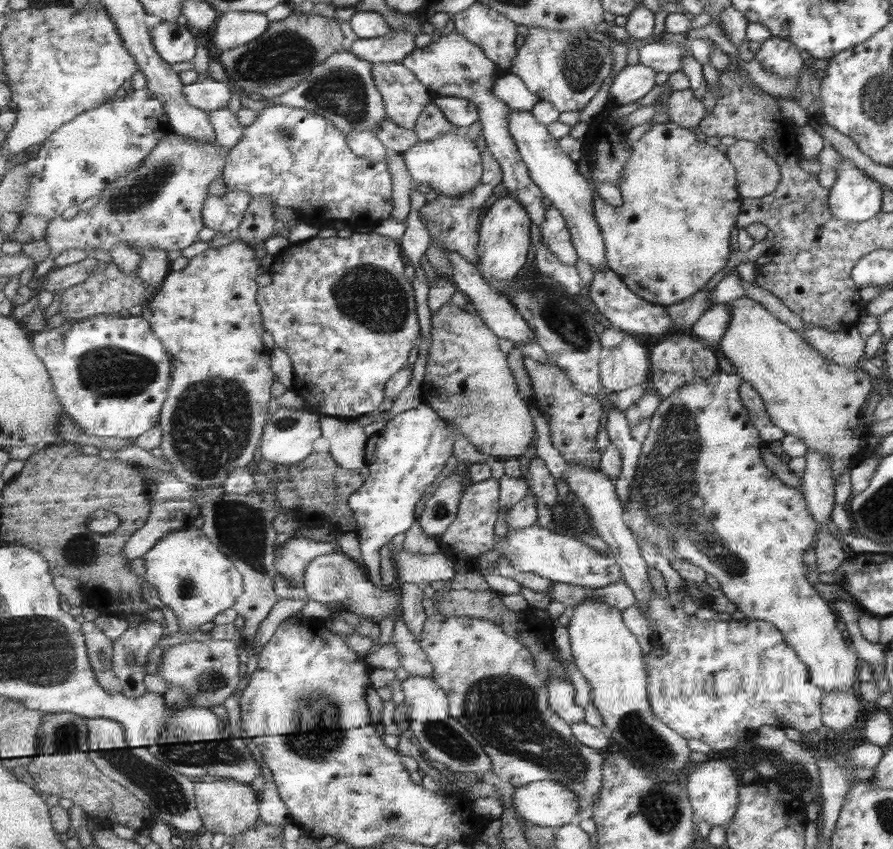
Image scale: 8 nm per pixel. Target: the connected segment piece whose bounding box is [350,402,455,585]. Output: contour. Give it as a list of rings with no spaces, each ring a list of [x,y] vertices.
[[[423,402],[418,407],[397,413],[382,429],[369,437],[366,456],[370,475],[366,478],[364,485],[350,496],[350,507],[358,522],[357,534],[362,561],[375,584],[383,584],[379,550],[385,544],[390,546],[395,536],[407,532],[413,526],[417,518],[417,504],[427,494],[429,486],[437,480],[437,476],[447,468],[449,458],[453,458],[453,446],[455,446],[455,433],[439,416],[438,411]]]

